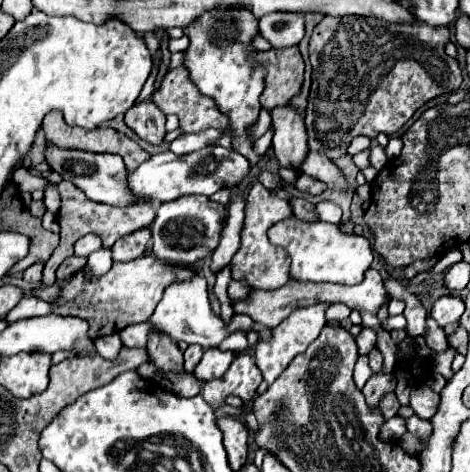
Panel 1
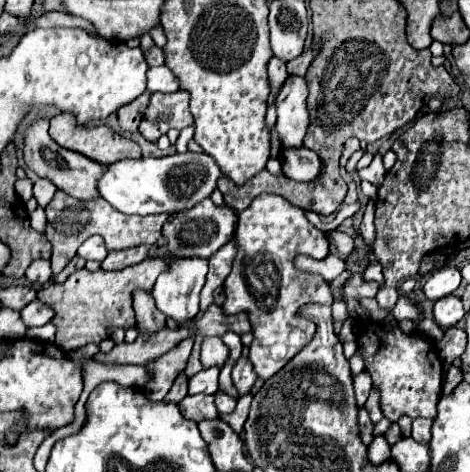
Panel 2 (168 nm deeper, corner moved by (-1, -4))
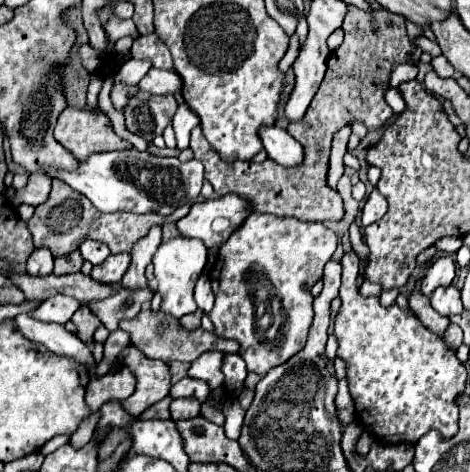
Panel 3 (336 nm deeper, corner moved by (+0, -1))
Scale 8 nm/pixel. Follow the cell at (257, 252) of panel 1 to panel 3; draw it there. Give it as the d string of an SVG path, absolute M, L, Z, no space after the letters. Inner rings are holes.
M255 212L221 246L219 258L209 272L215 294L215 306L209 312L209 318L215 326L213 332L217 338L239 342L237 354L245 360L249 372L265 376L271 368L281 366L305 346L309 326L313 322L311 288L315 282L319 282L319 278L323 278L323 266L327 260L331 260L337 242L337 234L323 222L301 222L297 218L277 218L273 214Z

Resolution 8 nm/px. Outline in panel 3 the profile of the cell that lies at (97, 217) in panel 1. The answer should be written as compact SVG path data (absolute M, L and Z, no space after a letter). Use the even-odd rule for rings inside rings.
M53 180L53 188L49 198L39 204L35 208L35 214L27 220L27 228L33 236L33 244L35 248L49 248L53 256L65 256L71 254L73 250L77 250L85 240L97 240L97 242L105 242L111 250L111 254L119 254L119 252L131 252L131 246L143 238L143 234L147 234L147 230L153 224L165 224L165 222L173 222L183 218L189 208L195 202L203 202L203 196L197 196L195 200L187 202L185 206L177 208L171 216L159 216L159 214L131 214L131 212L113 212L113 214L105 214L95 210L95 206L83 198L83 194L71 190L69 186L63 186L63 182L55 182Z

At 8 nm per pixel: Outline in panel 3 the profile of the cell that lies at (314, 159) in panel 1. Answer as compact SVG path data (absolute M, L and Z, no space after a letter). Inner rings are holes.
M263 126L259 130L259 138L263 142L263 150L271 160L281 166L297 166L303 160L303 148L287 130L279 126Z

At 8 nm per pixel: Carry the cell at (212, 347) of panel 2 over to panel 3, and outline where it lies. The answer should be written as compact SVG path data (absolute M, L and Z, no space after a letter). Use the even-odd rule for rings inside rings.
M217 351L203 353L203 356L199 356L199 358L191 364L187 376L189 376L189 378L195 378L195 380L207 382L207 384L209 384L209 390L221 388L223 382L225 382L223 372L221 371L224 357L225 354Z

